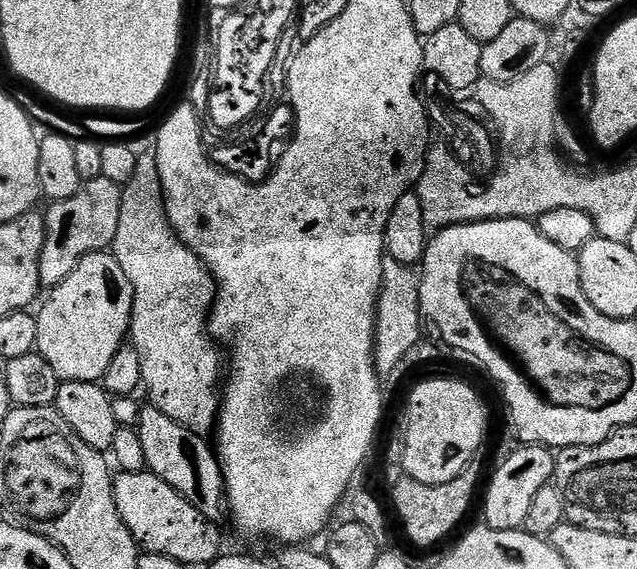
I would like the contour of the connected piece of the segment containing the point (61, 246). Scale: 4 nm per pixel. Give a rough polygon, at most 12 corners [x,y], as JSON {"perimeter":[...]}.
{"perimeter":[[101,176],[44,212],[40,282],[116,238],[123,185]]}

